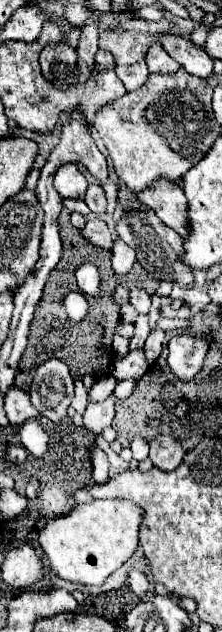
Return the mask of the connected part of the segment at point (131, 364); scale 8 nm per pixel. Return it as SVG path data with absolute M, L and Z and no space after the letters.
M130 351L126 357L116 359L112 363L110 375L114 375L118 381L122 381L122 379L140 381L146 371L148 371L148 363L144 359L144 353L142 351L134 351L134 353Z

